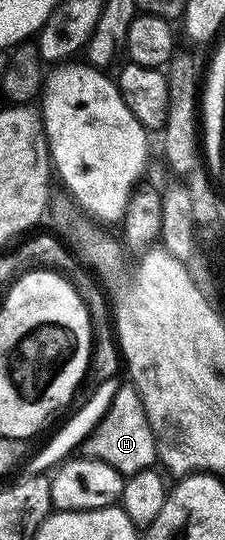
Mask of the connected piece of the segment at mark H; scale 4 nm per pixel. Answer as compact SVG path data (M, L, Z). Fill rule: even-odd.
M130 382L119 385L117 393L110 401L110 406L97 425L78 447L81 457L101 460L106 466L114 466L125 478L138 474L157 463L156 436L146 414L146 406L140 397L140 391Z

